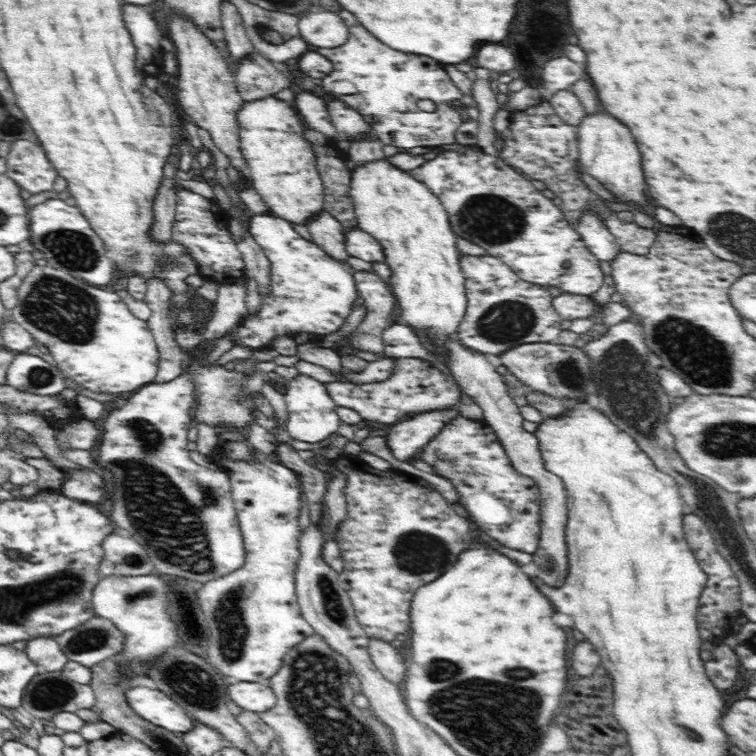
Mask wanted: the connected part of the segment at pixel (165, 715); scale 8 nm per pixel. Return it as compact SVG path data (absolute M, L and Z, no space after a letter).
M136 683L126 691L127 704L136 714L156 726L179 735L194 728L193 719L188 718L188 714L171 696L142 684L145 683Z

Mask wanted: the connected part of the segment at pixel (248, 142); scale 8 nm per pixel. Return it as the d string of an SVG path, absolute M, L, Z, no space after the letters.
M274 95L258 100L247 101L237 112L237 123L240 137L240 150L246 160L247 168L250 169L250 183L254 191L266 203L271 214L286 220L288 223L307 225L312 240L324 252L334 259L346 261L349 254L345 249L345 236L342 224L333 218L323 208L325 199L323 192L323 180L317 170L317 160L314 151L304 136L304 121L296 114L294 106L288 105L286 101L275 98Z

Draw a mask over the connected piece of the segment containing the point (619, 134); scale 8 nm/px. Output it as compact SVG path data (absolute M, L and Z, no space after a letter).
M596 112L588 114L576 126L577 143L579 148L579 164L584 173L598 180L609 192L615 194L619 200L628 205L642 205L644 210L651 213L644 194L644 176L640 168L640 152L632 132L614 116Z

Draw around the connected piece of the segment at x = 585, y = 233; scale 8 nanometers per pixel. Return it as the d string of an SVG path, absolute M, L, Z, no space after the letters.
M586 210L582 215L579 224L574 226L576 232L599 261L611 263L621 251L616 237L606 229L606 223L600 219L599 214Z

